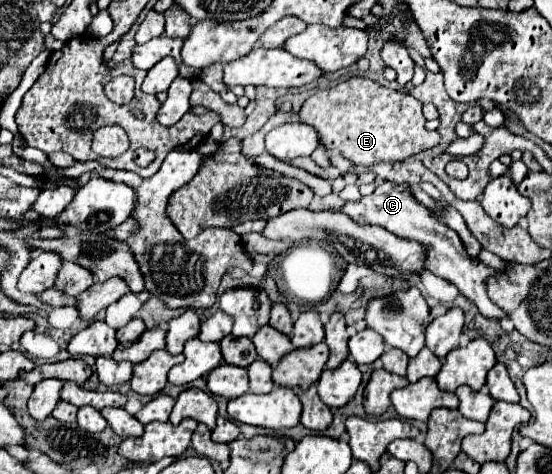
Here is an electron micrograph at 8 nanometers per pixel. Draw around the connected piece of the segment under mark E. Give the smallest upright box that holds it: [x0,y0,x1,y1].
[299,76,441,168]

